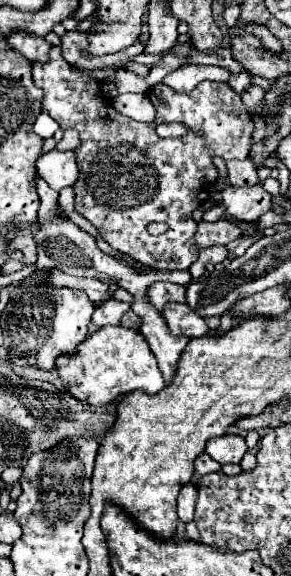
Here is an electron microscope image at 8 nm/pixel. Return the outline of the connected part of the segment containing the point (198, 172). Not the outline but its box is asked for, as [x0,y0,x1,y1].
[32,47,254,271]

